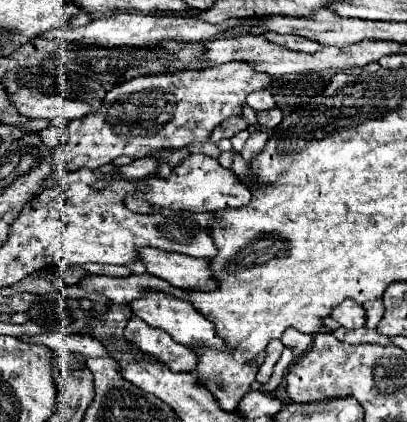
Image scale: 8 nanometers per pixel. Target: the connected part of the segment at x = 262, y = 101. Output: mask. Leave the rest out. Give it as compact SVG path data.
M259 90L259 92L251 92L251 94L247 96L247 104L249 104L249 106L251 106L253 110L257 110L257 112L275 108L275 100L273 100L273 94L271 94L269 90Z

